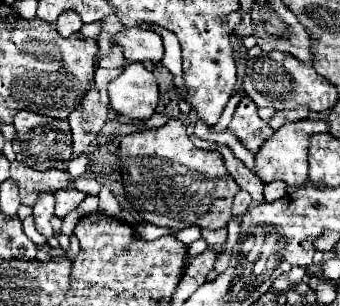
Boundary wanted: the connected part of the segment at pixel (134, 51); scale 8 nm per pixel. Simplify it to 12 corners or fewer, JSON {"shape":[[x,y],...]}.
{"shape":[[125,28],[115,44],[129,62],[161,62],[163,40],[155,32]]}

